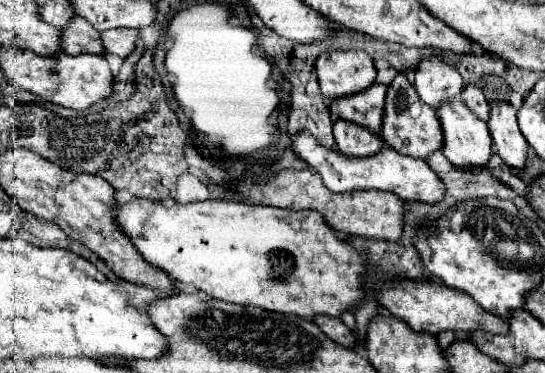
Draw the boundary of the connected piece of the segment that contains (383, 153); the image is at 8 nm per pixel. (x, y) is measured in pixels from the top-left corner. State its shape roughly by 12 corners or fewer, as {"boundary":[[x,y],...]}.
{"boundary":[[293,137],[335,193],[391,191],[407,201],[439,203],[445,185],[419,159],[385,147],[351,159]]}

